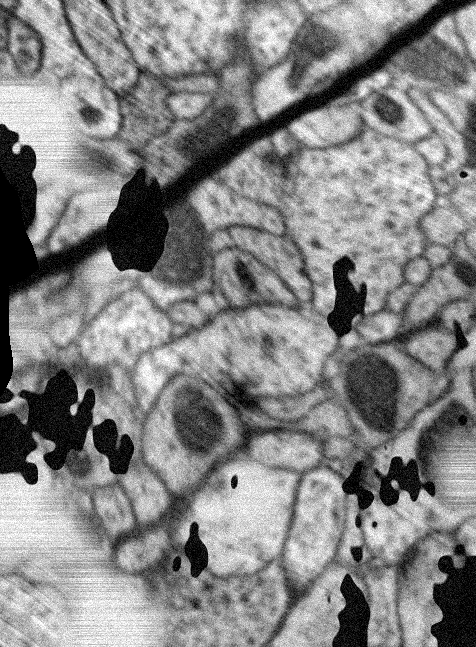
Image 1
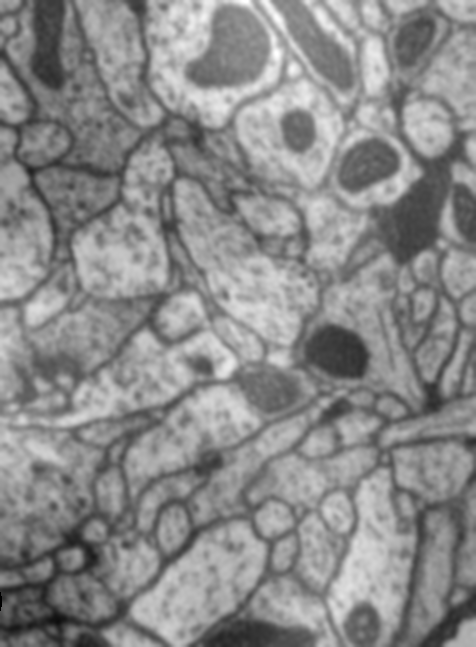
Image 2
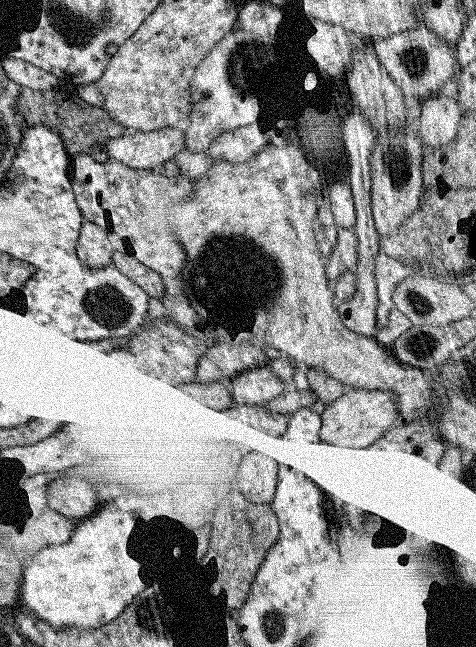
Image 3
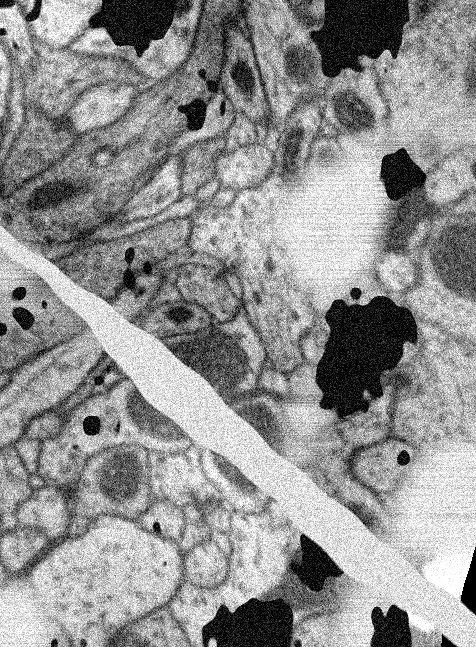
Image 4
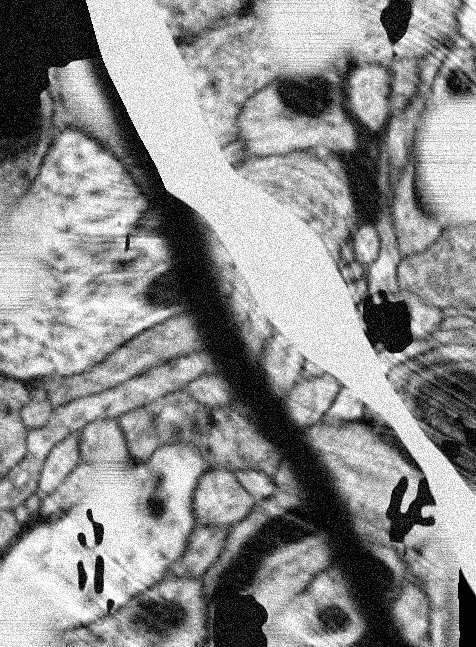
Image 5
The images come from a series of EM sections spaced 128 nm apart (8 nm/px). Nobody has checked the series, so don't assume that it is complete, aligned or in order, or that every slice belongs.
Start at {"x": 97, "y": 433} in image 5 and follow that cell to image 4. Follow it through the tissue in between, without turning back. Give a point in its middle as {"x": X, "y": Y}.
{"x": 18, "y": 549}

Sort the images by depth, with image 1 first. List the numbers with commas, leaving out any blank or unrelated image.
1, 4, 2, 3, 5

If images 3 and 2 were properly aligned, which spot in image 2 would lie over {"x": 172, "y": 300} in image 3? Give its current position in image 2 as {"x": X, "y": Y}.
{"x": 267, "y": 362}

